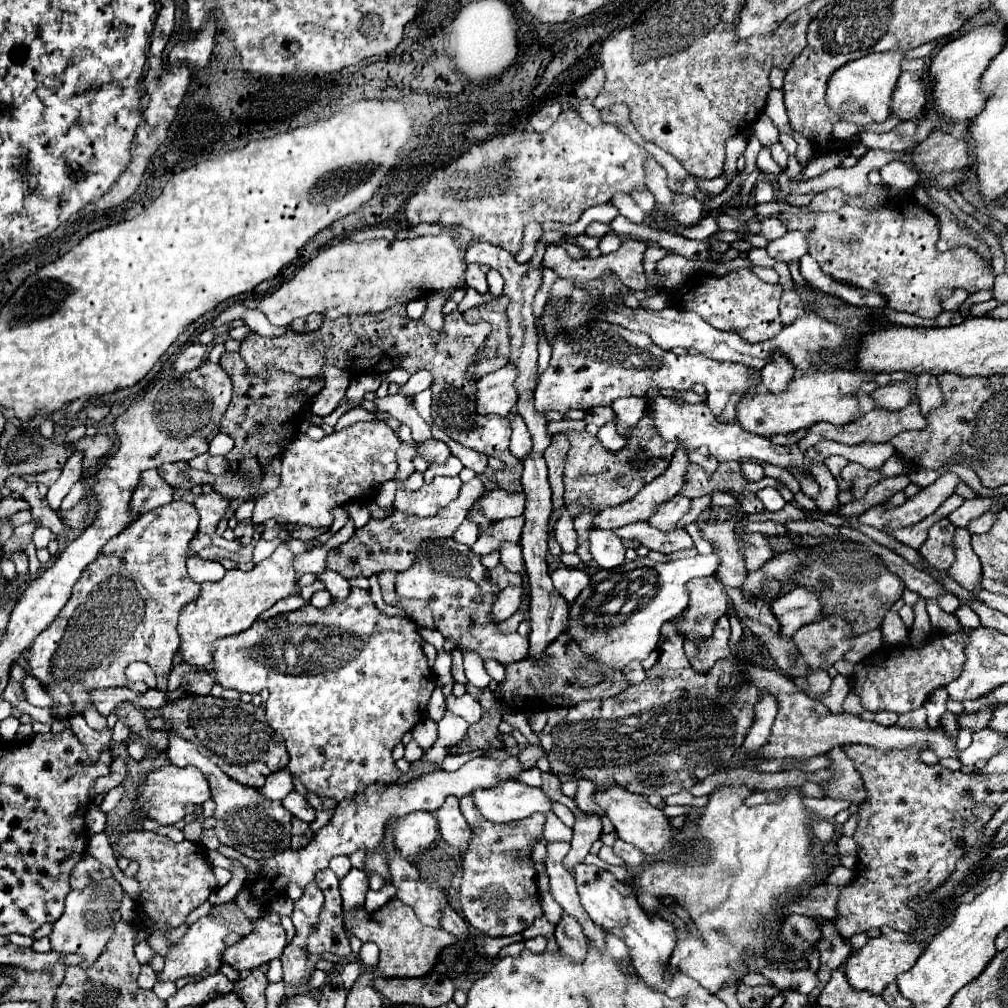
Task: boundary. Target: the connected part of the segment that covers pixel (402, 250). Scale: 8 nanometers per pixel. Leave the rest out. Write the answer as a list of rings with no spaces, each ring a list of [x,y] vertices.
[[[443,231],[441,235],[425,235],[415,239],[367,239],[351,241],[341,239],[329,247],[323,247],[317,257],[305,263],[295,277],[285,281],[277,291],[263,295],[257,303],[257,309],[247,309],[237,303],[215,318],[214,327],[241,319],[253,333],[263,337],[283,337],[289,335],[291,321],[295,317],[305,317],[309,313],[321,313],[329,319],[341,315],[363,315],[379,313],[397,303],[409,303],[427,293],[453,289],[465,285],[465,261],[463,251],[453,243],[451,233]]]

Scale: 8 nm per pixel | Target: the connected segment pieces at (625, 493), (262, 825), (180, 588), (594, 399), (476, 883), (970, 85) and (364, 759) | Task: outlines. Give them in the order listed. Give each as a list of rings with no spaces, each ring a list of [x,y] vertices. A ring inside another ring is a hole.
[[[645,413],[637,425],[631,427],[629,435],[625,437],[625,447],[619,451],[609,451],[601,445],[601,441],[587,431],[565,431],[571,447],[565,459],[565,507],[571,515],[577,515],[581,507],[591,507],[595,511],[603,511],[609,507],[619,507],[621,503],[631,501],[635,493],[645,483],[651,483],[659,477],[667,465],[679,441],[663,441],[659,433],[655,433],[655,423],[651,421],[651,413]]]
[[[169,731],[169,745],[167,745],[167,755],[169,761],[175,765],[195,765],[201,773],[209,777],[211,783],[211,793],[215,801],[215,813],[213,817],[217,819],[215,833],[223,845],[229,845],[243,855],[251,859],[267,859],[273,857],[275,853],[281,853],[283,849],[289,847],[291,839],[291,813],[281,805],[281,801],[269,801],[263,795],[257,793],[257,789],[241,785],[227,777],[213,761],[209,761],[205,755],[199,753],[197,745],[191,741],[185,741],[183,737],[175,735]]]
[[[177,499],[169,505],[161,505],[159,509],[141,515],[131,527],[109,539],[99,557],[81,573],[81,579],[75,583],[73,593],[57,619],[33,641],[31,649],[27,649],[29,673],[43,685],[51,699],[57,701],[57,707],[49,709],[55,719],[83,715],[87,707],[93,707],[93,689],[127,687],[129,679],[125,669],[133,661],[145,661],[155,671],[157,689],[167,691],[173,655],[179,651],[179,613],[187,603],[199,597],[199,585],[189,579],[185,569],[187,547],[197,533],[197,525],[199,513],[191,503]]]
[[[607,321],[581,327],[577,335],[561,335],[553,343],[549,369],[539,377],[539,385],[535,389],[537,411],[589,411],[597,405],[611,405],[619,397],[645,397],[651,387],[685,391],[693,383],[701,383],[707,389],[709,409],[719,419],[733,395],[747,397],[761,393],[759,371],[751,367],[727,363],[727,369],[721,369],[719,361],[711,361],[703,355],[675,357],[671,351],[659,349],[647,333],[635,333]]]
[[[471,795],[459,799],[461,813],[473,831],[471,841],[463,853],[463,883],[459,891],[459,903],[463,917],[473,929],[489,937],[517,935],[527,929],[537,917],[543,915],[539,905],[539,893],[535,883],[535,867],[531,861],[531,843],[543,837],[545,815],[535,813],[519,823],[491,823],[487,821],[471,801]]]
[[[983,25],[975,27],[969,33],[949,41],[933,59],[929,75],[937,81],[933,85],[933,97],[937,103],[937,111],[951,117],[953,121],[961,119],[973,119],[981,113],[981,109],[987,103],[987,95],[981,91],[979,81],[985,73],[991,59],[1001,53],[1005,47],[1005,33],[999,25]]]
[[[353,587],[351,593],[347,595],[345,601],[341,603],[331,603],[325,609],[317,609],[311,603],[307,603],[303,609],[291,611],[291,613],[281,613],[273,619],[267,621],[255,621],[245,633],[239,633],[235,637],[225,637],[221,641],[215,641],[213,645],[213,665],[215,665],[215,675],[217,683],[223,687],[231,687],[239,693],[261,693],[263,689],[269,689],[269,699],[265,703],[267,709],[267,721],[283,737],[289,753],[289,771],[301,779],[301,783],[317,793],[319,797],[333,799],[333,801],[343,801],[343,799],[353,799],[361,795],[369,785],[395,785],[401,777],[401,773],[395,767],[395,761],[391,759],[391,751],[397,743],[401,743],[401,737],[411,731],[423,717],[425,709],[429,703],[429,695],[435,685],[429,685],[431,675],[429,675],[429,665],[427,657],[423,655],[421,649],[421,637],[417,633],[417,625],[409,617],[387,617],[383,615],[371,601],[369,591]]]

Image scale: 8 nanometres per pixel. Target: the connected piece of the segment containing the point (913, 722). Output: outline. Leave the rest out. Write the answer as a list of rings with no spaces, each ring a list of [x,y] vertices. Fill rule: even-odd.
[[[917,709],[905,715],[899,715],[899,721],[895,723],[897,727],[905,727],[905,729],[927,729],[927,721],[925,721],[925,709]]]

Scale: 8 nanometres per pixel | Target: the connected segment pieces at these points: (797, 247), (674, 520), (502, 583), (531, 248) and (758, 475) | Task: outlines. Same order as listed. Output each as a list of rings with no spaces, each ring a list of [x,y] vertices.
[[[787,231],[783,237],[769,241],[767,245],[767,253],[783,263],[791,263],[791,261],[799,261],[803,255],[807,255],[807,239],[803,233],[799,231]]]
[[[683,495],[673,497],[671,501],[667,501],[667,505],[661,505],[657,509],[657,513],[647,523],[657,527],[657,529],[661,529],[661,531],[677,529],[679,519],[689,511],[689,507],[691,507],[691,499],[687,499]]]
[[[499,565],[499,567],[497,567],[497,569],[493,569],[493,571],[487,571],[487,579],[495,581],[495,585],[497,585],[497,587],[501,587],[501,589],[505,589],[507,585],[521,585],[521,583],[523,583],[521,575],[509,573],[503,565]]]
[[[531,222],[528,223],[523,232],[523,249],[519,251],[519,255],[515,257],[519,263],[529,263],[529,259],[533,257],[535,253],[535,247],[537,247],[537,241],[543,234],[543,228],[540,223]]]
[[[743,463],[741,464],[741,470],[746,479],[752,482],[759,481],[765,476],[763,468],[757,463]]]

